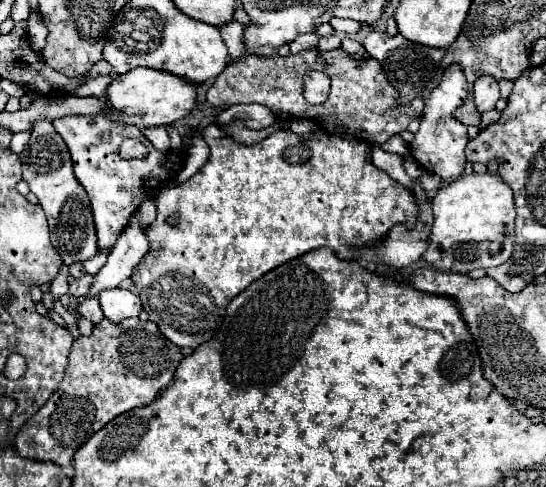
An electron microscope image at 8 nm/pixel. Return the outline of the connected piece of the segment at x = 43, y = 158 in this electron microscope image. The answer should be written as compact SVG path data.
M42 119L34 125L34 129L30 131L30 141L26 143L20 159L22 179L28 181L30 191L38 197L42 209L46 211L50 225L50 241L52 245L56 245L64 263L72 265L76 261L90 259L98 251L90 199L72 171L72 159L68 149L64 147L62 139L56 135L48 119Z

